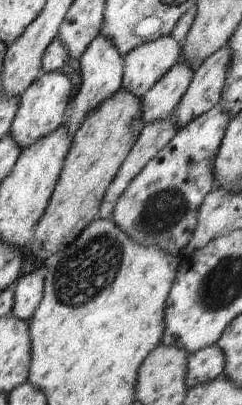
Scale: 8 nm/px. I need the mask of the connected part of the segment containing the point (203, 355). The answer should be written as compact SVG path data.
M214 344L202 348L187 357L187 374L185 386L187 389L198 384L224 376L225 357L222 350Z

